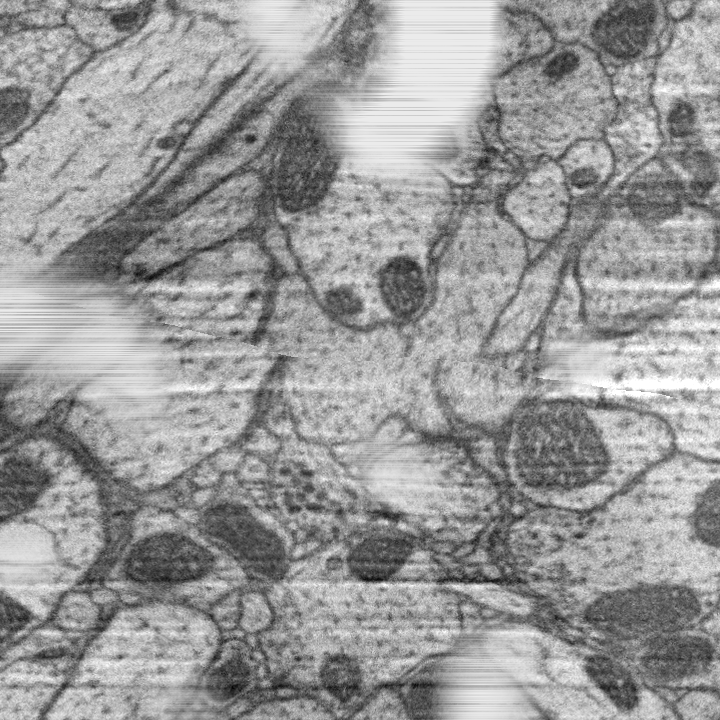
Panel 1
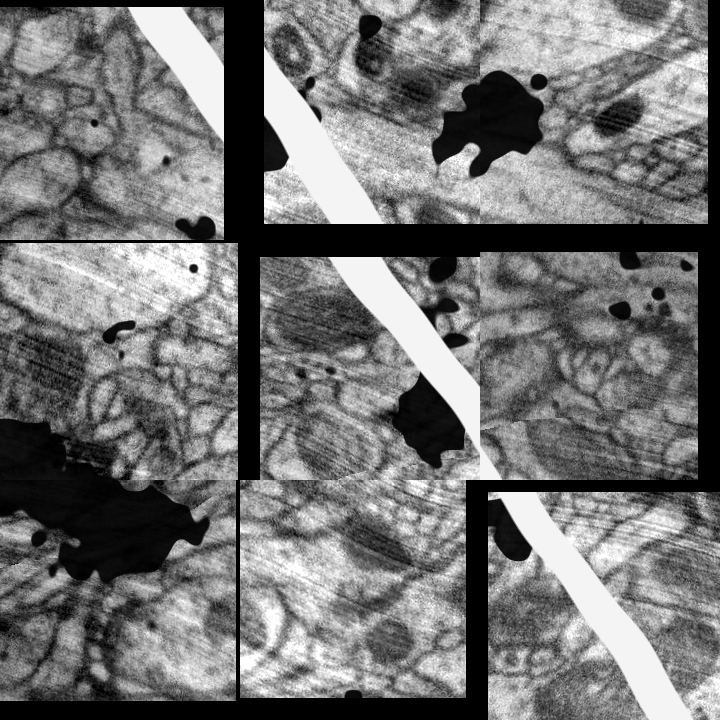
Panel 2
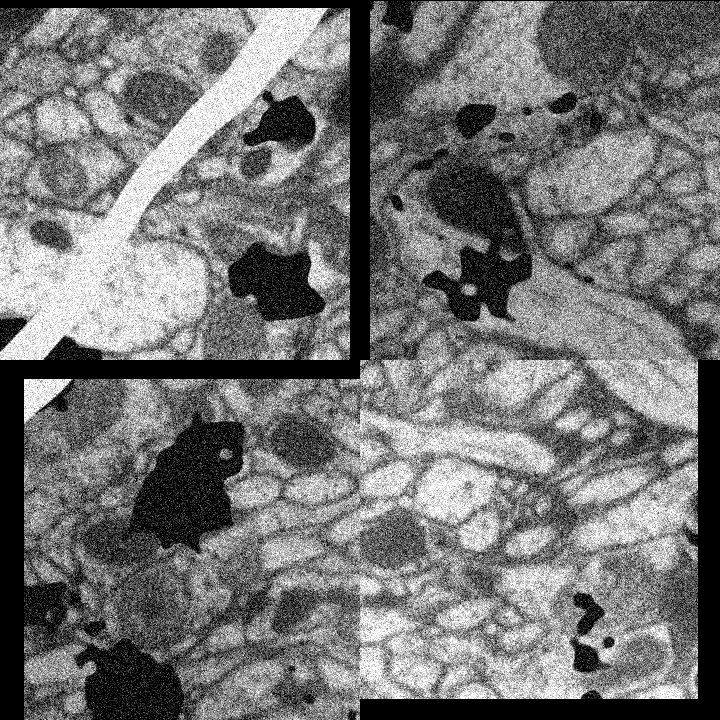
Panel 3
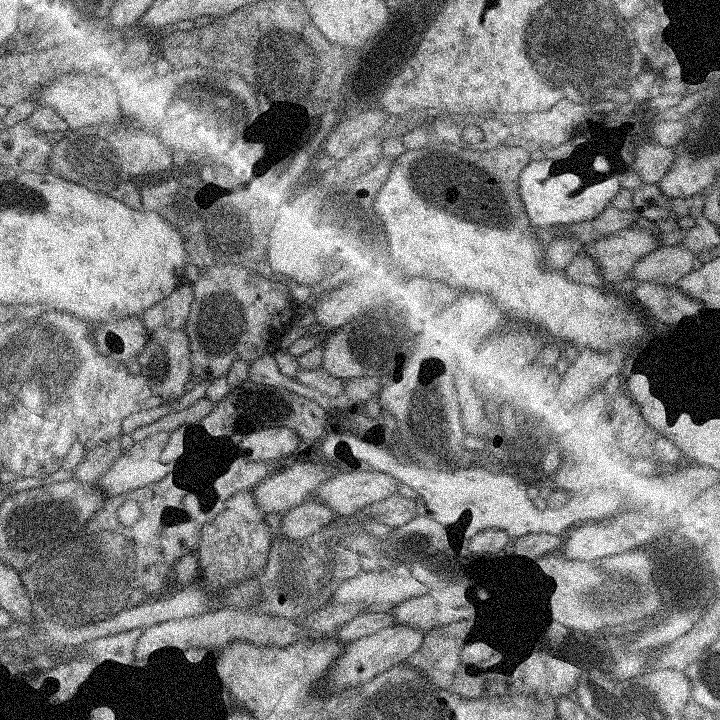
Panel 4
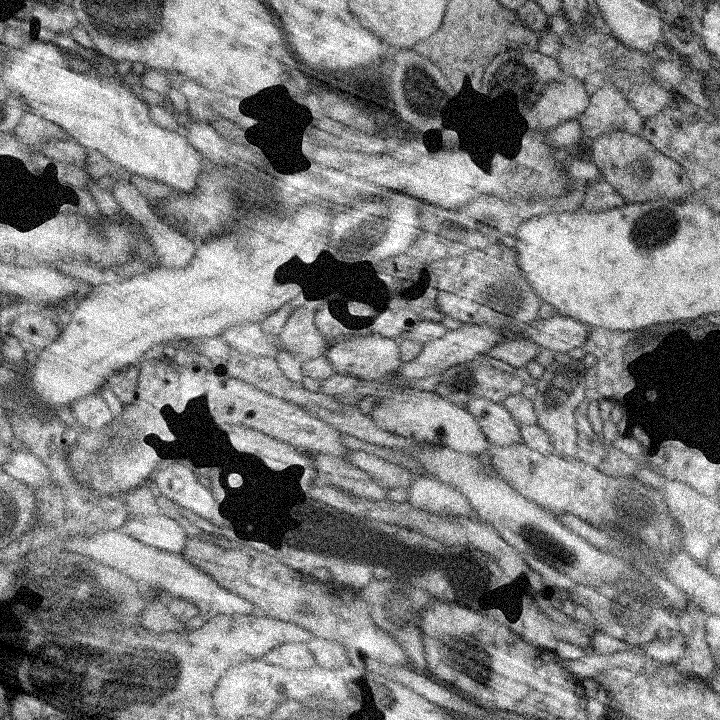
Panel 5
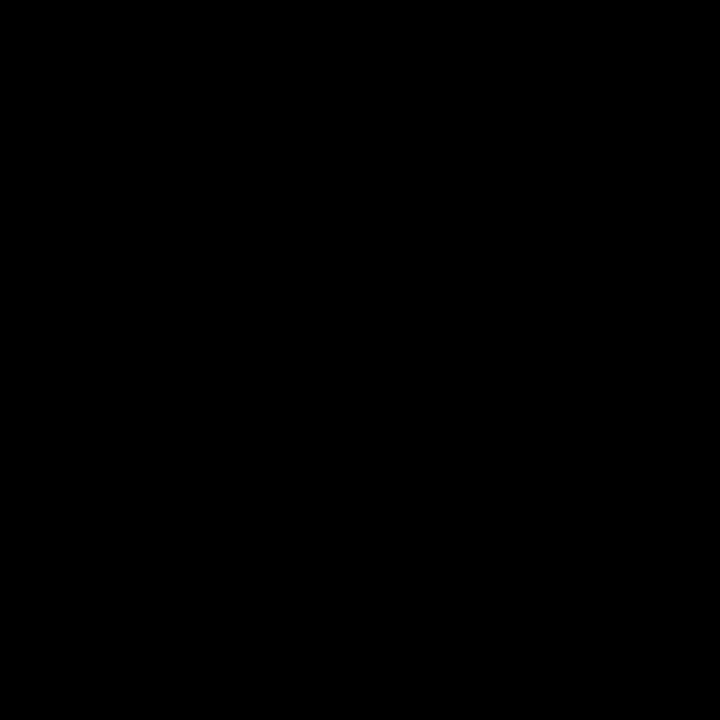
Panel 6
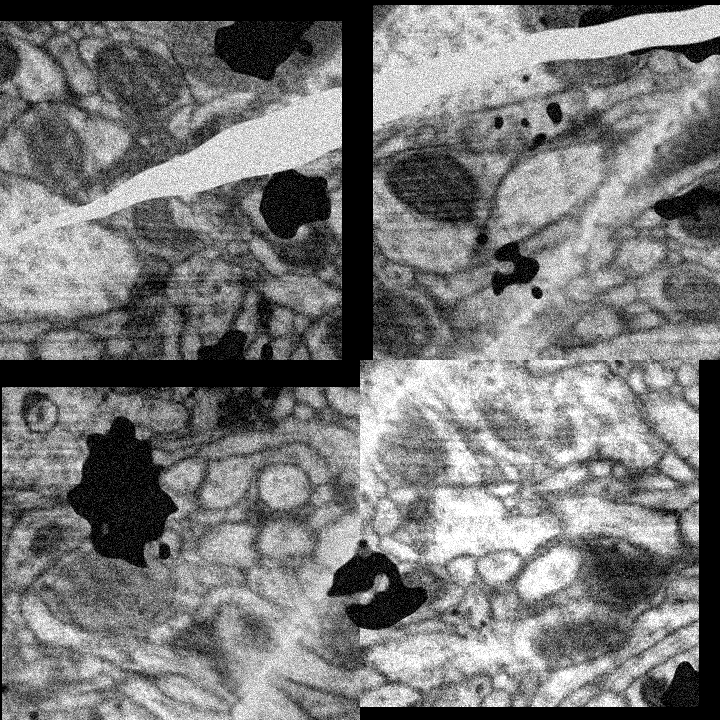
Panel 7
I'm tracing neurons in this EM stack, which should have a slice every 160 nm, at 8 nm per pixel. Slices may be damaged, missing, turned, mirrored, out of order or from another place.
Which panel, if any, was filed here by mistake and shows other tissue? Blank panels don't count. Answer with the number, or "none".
1

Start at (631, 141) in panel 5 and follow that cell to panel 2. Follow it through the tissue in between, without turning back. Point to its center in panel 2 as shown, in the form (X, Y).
(38, 182)

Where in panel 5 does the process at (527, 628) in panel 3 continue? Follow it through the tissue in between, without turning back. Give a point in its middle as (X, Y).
(156, 616)

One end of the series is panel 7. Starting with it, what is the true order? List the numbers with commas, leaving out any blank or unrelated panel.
7, 4, 3, 5, 2

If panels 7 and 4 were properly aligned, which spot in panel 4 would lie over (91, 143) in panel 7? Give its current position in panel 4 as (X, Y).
(129, 154)

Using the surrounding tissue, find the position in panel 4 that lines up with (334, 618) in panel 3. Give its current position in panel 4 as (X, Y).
(267, 576)

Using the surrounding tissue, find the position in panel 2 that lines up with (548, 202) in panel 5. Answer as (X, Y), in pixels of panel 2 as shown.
(153, 207)

